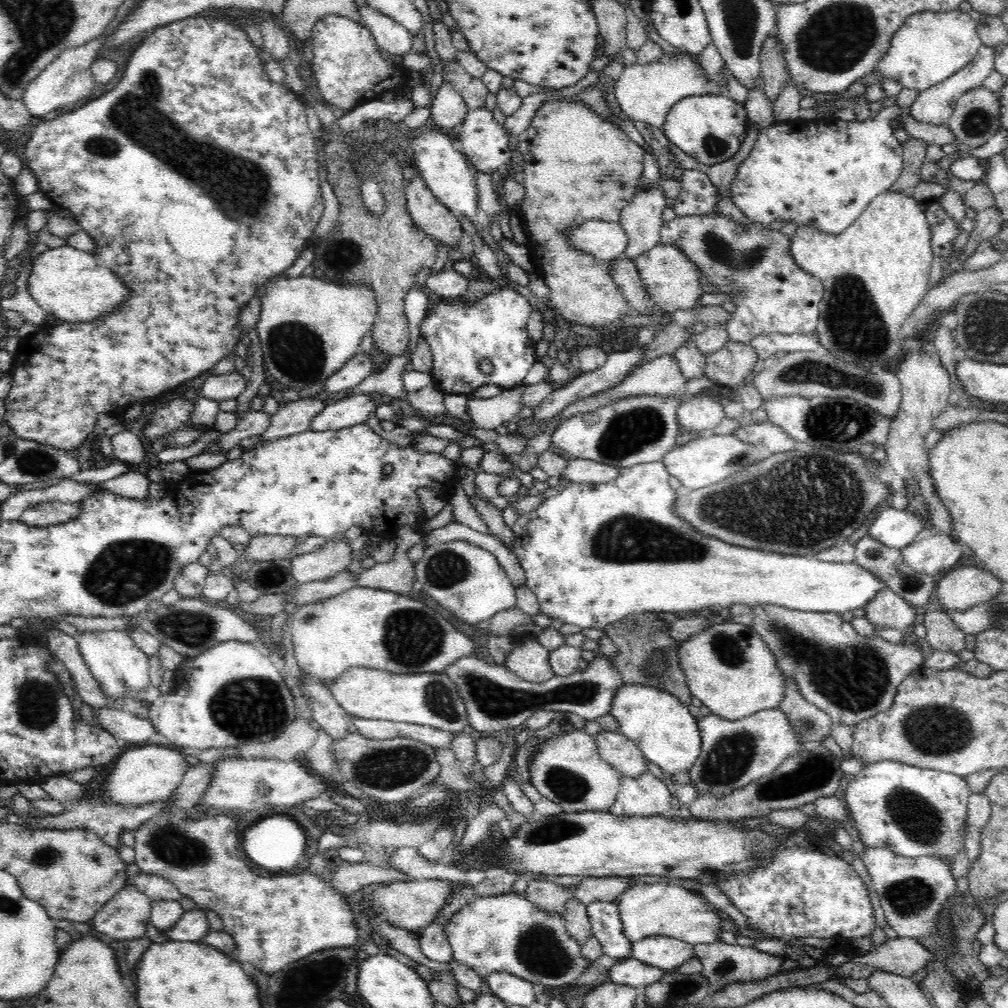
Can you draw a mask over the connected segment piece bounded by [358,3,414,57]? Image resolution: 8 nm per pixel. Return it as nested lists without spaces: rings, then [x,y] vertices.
[[[365,3],[358,10],[358,13],[360,13],[364,26],[370,30],[379,48],[391,55],[398,54],[401,57],[412,52],[414,35],[410,34],[404,26],[394,23],[390,17],[380,14]]]

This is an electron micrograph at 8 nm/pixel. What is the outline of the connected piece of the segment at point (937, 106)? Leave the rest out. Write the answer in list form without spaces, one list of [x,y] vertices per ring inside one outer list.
[[[980,46],[978,54],[972,59],[972,62],[956,72],[956,74],[948,77],[946,80],[923,90],[914,101],[914,104],[909,108],[909,113],[920,122],[935,124],[936,126],[946,125],[948,118],[954,112],[956,101],[967,91],[973,88],[982,86],[984,80],[990,76],[990,72],[995,69],[994,46]]]

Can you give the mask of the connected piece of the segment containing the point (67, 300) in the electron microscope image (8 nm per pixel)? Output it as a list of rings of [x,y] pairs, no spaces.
[[[69,245],[50,248],[32,261],[28,291],[47,314],[53,314],[64,322],[92,322],[104,314],[112,314],[130,296],[126,284],[106,261],[94,253]]]

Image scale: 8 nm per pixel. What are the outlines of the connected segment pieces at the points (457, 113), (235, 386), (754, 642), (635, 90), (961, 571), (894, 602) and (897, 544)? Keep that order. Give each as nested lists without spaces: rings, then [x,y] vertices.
[[[446,80],[439,86],[429,109],[430,122],[443,128],[453,128],[469,111],[464,97]]]
[[[237,371],[224,376],[205,375],[196,385],[198,394],[208,400],[237,399],[246,389],[247,382]]]
[[[716,620],[710,628],[692,634],[692,638],[688,638],[686,642],[682,643],[678,660],[684,671],[691,695],[701,700],[712,714],[717,714],[724,720],[742,720],[742,718],[752,716],[762,710],[779,708],[780,702],[784,700],[786,682],[784,675],[780,673],[776,657],[760,634],[754,631],[750,625]]]
[[[676,50],[676,56],[666,56],[650,64],[625,65],[615,82],[615,97],[628,118],[645,124],[663,128],[667,112],[684,97],[703,95],[715,91],[703,73],[703,68],[695,62],[699,54],[684,54]]]
[[[967,565],[952,567],[942,578],[937,578],[935,592],[943,610],[968,610],[972,606],[994,600],[1005,587],[1003,582],[991,572]]]
[[[888,588],[878,591],[863,609],[865,617],[877,630],[890,627],[904,632],[909,631],[920,620],[922,613]]]
[[[888,508],[877,514],[874,522],[869,524],[869,527],[864,529],[868,531],[867,536],[889,546],[890,548],[906,548],[912,541],[919,540],[922,532],[928,532],[930,526],[932,526],[930,519],[922,519],[922,517],[916,517],[910,515],[904,510],[895,510]]]

